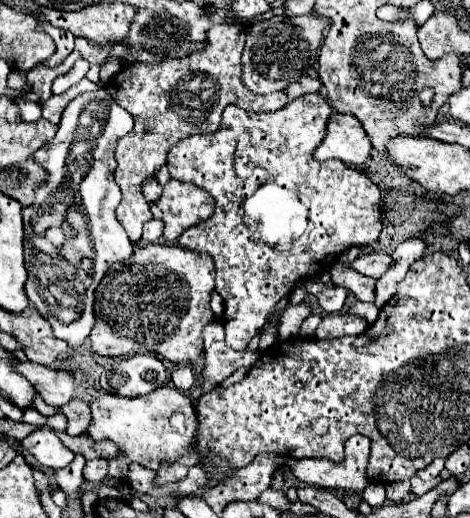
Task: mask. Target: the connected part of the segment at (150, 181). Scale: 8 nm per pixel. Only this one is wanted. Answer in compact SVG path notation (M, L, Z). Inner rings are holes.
M148 177L142 183L142 193L148 197L148 201L156 201L156 197L160 195L160 189L162 185L156 181L156 177Z

